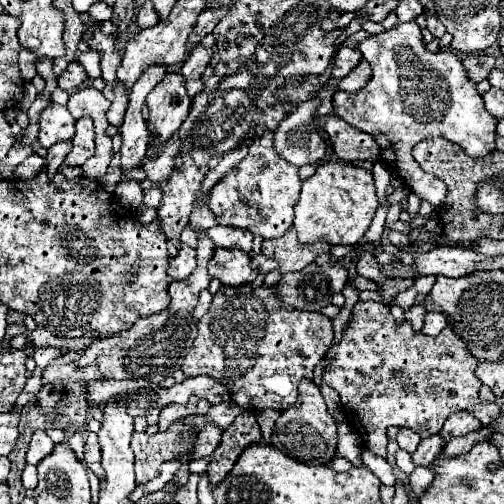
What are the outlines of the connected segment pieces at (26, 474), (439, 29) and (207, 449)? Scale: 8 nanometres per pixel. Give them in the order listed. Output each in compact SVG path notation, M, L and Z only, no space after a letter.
M27 464L25 470L23 470L21 480L23 480L25 488L35 488L37 486L37 468L33 464Z
M425 12L425 18L427 18L427 30L429 30L433 36L441 38L441 36L445 34L445 26L441 26L441 22L439 22L431 12Z
M207 424L207 426L199 432L199 436L197 436L191 456L193 456L193 458L207 458L207 456L211 456L213 450L217 448L219 440L221 440L221 434L223 434L221 428L217 428L215 424Z

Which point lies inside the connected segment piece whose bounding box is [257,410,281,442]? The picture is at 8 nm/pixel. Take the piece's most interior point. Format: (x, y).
(267, 418)

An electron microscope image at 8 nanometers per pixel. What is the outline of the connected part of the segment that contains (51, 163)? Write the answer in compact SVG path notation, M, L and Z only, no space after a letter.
M71 140L67 142L61 142L61 144L55 144L51 148L47 148L47 156L45 156L45 164L47 164L47 172L49 176L55 176L55 172L59 170L59 166L63 164L65 156L69 154L69 148L73 146Z

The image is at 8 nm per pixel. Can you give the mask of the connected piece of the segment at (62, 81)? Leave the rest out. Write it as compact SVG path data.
M73 62L67 66L67 70L57 78L57 86L67 90L67 92L75 92L79 86L83 86L89 80L85 68L79 62Z

